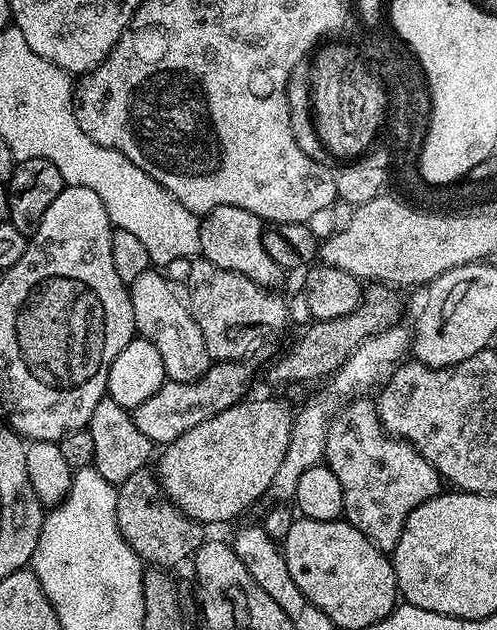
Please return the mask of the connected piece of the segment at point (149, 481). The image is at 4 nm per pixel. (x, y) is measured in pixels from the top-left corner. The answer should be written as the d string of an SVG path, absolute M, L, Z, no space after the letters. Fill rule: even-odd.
M148 466L140 467L117 487L117 524L119 533L131 549L149 565L172 569L176 563L192 560L207 541L206 528L187 517L170 501L161 481Z

